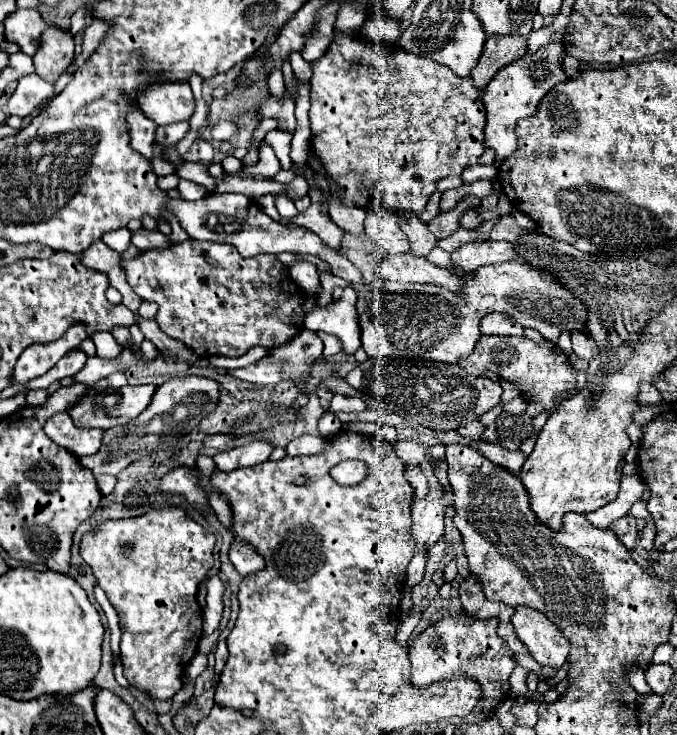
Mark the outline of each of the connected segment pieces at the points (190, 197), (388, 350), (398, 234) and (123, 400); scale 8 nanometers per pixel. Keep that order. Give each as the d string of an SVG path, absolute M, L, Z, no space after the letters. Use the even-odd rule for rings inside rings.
M179 179L177 190L180 198L187 201L196 201L206 194L203 187L185 179Z
M518 259L504 261L504 263L492 263L486 267L478 267L468 277L460 277L460 293L400 293L390 291L390 281L384 281L384 291L360 291L356 301L356 311L360 319L362 329L362 349L368 351L368 357L406 357L414 361L442 361L442 363L458 363L460 357L470 355L476 341L480 339L480 319L486 313L504 313L512 317L522 327L532 327L542 333L544 339L556 343L560 331L568 329L584 329L586 319L586 307L576 299L572 293L568 293L550 273L540 271L532 265L526 265Z
M370 209L366 217L366 233L388 255L398 255L410 249L406 235L396 223L396 215L388 209Z
M124 385L118 391L106 389L102 393L88 391L84 403L68 411L80 427L116 427L136 419L152 401L156 385Z

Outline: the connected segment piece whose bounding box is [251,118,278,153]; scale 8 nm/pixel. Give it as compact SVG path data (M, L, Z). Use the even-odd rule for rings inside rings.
M267 118L267 119L263 119L261 120L260 124L258 125L252 139L251 139L251 143L253 144L251 146L251 149L254 149L254 151L257 152L257 144L259 144L259 142L262 141L262 139L264 139L266 133L268 133L268 131L275 129L278 125L278 121L274 118Z

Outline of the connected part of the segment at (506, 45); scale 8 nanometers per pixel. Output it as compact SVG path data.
M488 35L480 61L470 73L476 87L482 91L498 73L498 69L520 59L528 49L526 41L526 35Z

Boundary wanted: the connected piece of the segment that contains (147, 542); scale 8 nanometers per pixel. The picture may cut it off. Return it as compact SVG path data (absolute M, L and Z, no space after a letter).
M152 509L140 517L106 521L96 529L84 533L80 555L90 565L98 587L104 589L108 601L120 617L122 665L128 683L148 697L166 701L182 687L186 665L198 651L202 631L202 609L196 601L198 583L214 565L214 535L204 531L198 523L186 519L184 509Z

